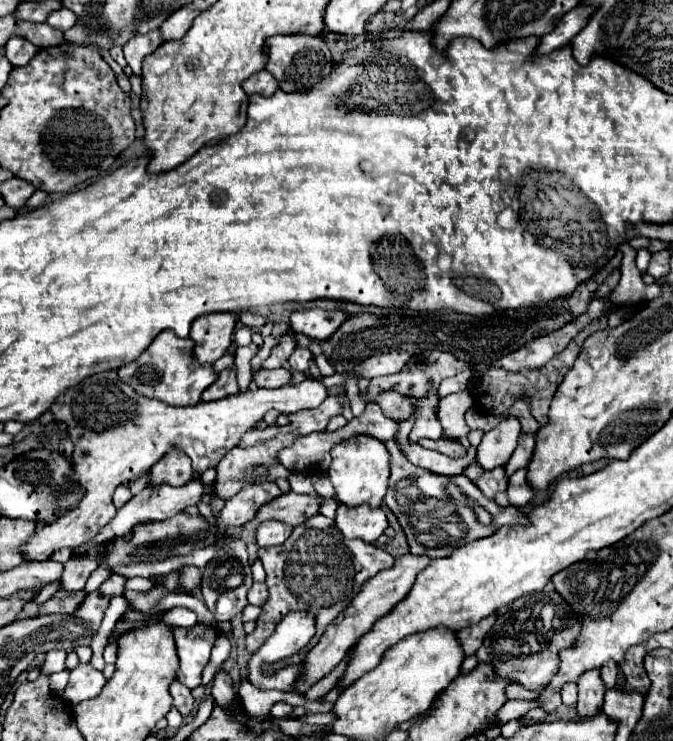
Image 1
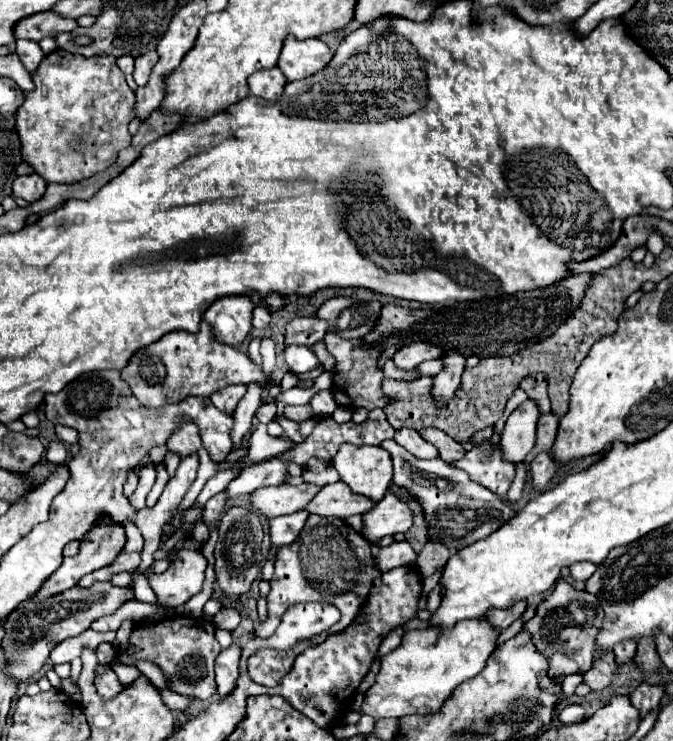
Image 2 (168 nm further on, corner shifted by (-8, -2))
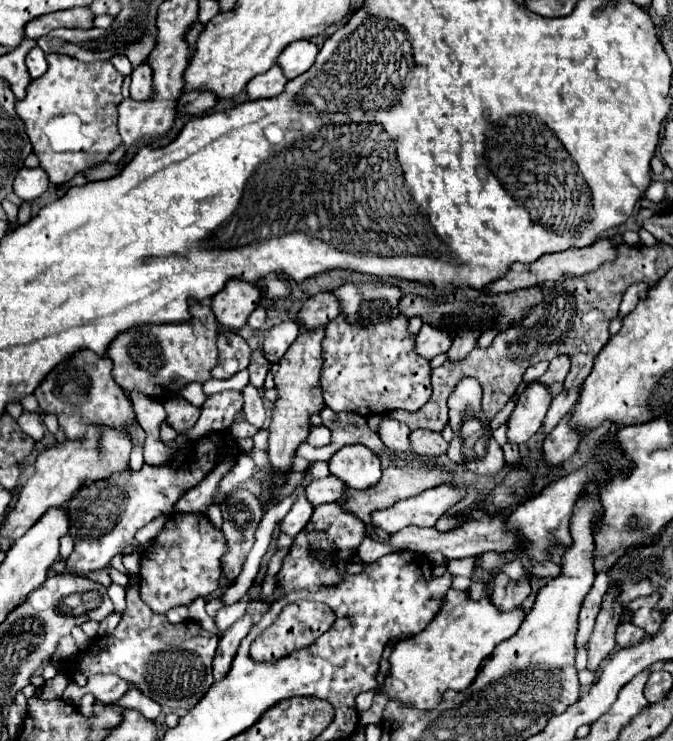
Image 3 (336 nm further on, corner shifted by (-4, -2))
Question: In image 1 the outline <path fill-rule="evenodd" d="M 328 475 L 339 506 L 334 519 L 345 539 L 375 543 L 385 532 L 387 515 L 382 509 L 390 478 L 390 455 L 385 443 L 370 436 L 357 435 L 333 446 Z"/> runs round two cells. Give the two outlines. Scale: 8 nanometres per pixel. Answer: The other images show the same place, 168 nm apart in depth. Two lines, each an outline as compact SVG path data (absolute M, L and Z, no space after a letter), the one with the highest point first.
M357 435L333 446L328 475L338 503L355 507L370 504L382 507L390 478L390 455L385 443L370 436Z
M339 503L334 521L345 539L358 539L367 543L375 543L389 526L382 507L366 503L355 507Z

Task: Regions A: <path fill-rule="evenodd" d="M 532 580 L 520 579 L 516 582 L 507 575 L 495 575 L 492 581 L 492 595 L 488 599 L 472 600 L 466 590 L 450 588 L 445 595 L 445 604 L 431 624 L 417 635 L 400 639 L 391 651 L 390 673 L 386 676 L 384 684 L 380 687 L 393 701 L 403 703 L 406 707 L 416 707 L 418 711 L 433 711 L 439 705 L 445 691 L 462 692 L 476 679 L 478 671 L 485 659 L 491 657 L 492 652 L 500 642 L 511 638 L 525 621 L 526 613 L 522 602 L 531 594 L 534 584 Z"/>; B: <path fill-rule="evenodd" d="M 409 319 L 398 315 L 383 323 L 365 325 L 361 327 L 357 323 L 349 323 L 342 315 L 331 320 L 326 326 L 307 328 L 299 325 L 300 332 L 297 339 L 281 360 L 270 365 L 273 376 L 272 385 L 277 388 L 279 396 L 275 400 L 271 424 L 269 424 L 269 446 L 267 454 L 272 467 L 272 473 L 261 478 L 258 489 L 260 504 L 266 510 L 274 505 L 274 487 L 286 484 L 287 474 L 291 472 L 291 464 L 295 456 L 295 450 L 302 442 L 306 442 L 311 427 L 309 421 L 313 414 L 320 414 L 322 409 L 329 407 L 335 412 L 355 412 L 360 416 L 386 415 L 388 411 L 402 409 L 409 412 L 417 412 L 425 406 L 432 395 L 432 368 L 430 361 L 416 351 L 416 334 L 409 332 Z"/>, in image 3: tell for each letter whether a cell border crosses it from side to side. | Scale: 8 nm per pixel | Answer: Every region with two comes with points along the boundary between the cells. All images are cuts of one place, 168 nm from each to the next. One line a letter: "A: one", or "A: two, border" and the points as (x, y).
A: two, border (490, 597), (492, 603), (503, 611), (511, 610), (517, 606), (521, 607)
B: two, border (326, 326), (321, 343), (322, 366), (318, 379), (326, 406)

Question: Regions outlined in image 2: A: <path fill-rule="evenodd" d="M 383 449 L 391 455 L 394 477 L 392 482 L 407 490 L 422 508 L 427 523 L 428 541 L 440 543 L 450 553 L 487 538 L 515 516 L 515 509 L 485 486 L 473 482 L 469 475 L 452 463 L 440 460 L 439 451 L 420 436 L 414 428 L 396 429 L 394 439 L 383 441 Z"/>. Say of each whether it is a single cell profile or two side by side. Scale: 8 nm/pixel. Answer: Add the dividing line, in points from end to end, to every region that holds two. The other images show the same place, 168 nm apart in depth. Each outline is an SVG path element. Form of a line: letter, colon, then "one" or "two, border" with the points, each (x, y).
A: two, border (393, 439), (416, 457), (423, 459), (439, 458)

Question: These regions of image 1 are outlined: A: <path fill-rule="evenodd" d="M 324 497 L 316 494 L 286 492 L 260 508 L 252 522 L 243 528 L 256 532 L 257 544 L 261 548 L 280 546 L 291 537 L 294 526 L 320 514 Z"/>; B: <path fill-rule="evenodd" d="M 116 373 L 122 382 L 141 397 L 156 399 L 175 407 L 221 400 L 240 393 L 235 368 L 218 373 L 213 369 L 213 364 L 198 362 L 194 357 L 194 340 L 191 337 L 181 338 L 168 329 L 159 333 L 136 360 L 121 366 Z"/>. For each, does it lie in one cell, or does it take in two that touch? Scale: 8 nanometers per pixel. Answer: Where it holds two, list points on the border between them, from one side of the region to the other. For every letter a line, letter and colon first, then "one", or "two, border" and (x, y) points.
A: two, border (293, 526), (272, 518), (263, 521), (255, 531)
B: two, border (219, 373), (218, 378), (202, 392), (201, 400)

